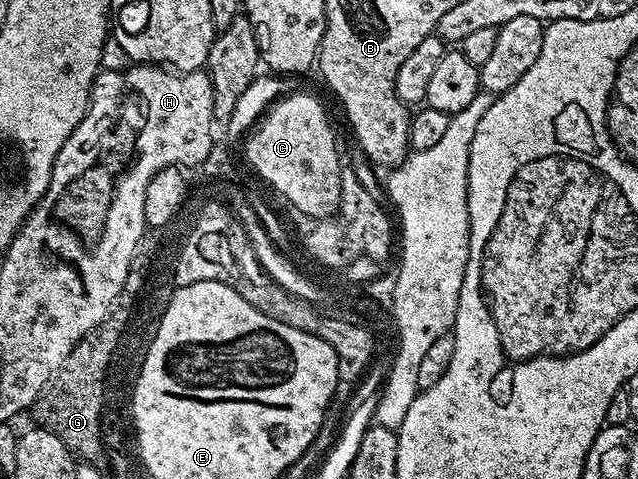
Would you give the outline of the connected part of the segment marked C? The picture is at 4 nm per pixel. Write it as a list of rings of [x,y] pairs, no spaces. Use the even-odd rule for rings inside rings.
[[[296,92],[282,100],[276,101],[266,111],[265,117],[258,123],[255,130],[257,137],[251,142],[250,154],[254,158],[254,166],[261,171],[268,185],[283,190],[292,202],[300,209],[299,214],[325,214],[331,211],[338,198],[339,186],[341,185],[340,165],[337,160],[335,143],[337,135],[331,131],[331,122],[323,111],[323,106],[311,94]]]

